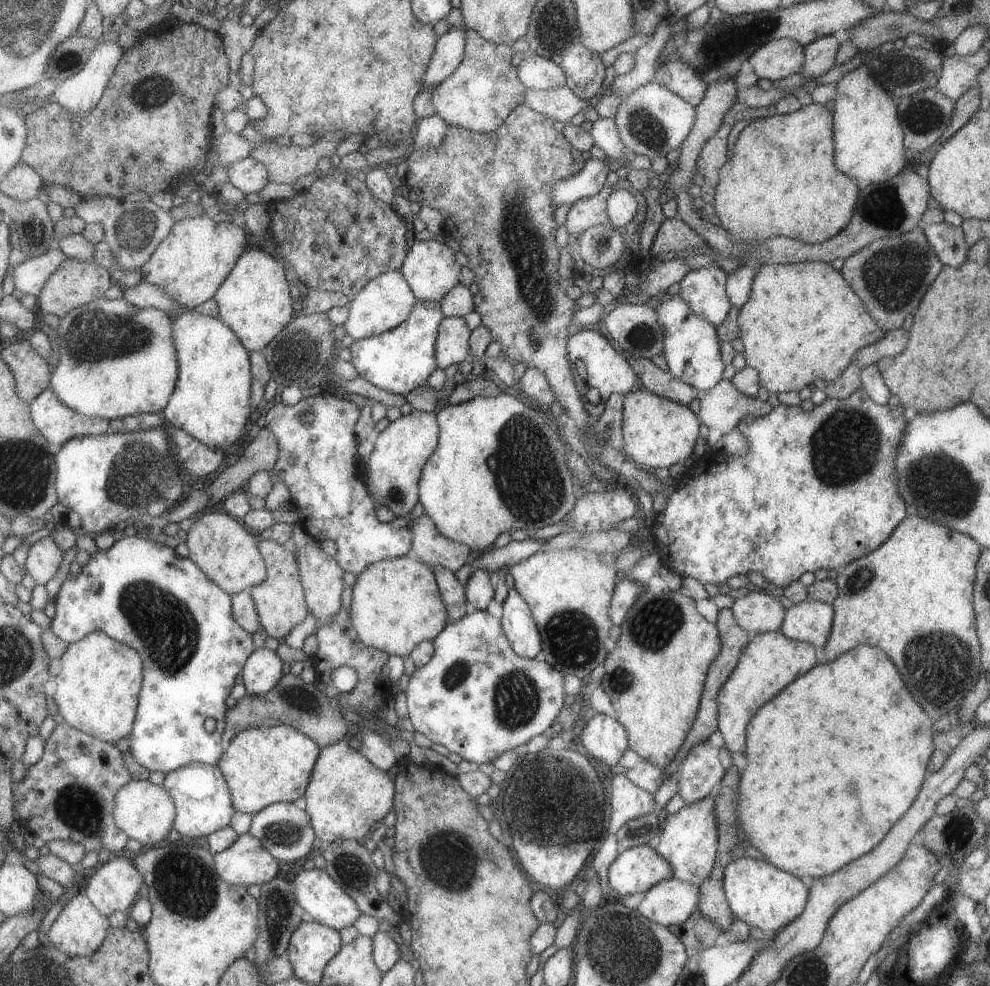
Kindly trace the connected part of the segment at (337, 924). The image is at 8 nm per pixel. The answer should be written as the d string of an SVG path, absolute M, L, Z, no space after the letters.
M302 870L291 884L296 903L304 910L305 918L308 920L317 921L338 932L341 928L352 926L354 920L361 914L353 899L331 880L325 870Z

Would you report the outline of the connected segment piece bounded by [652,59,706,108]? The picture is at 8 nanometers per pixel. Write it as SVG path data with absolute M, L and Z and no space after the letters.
M667 61L654 72L653 83L668 88L683 97L693 108L701 102L706 91L706 82L699 71L685 61Z

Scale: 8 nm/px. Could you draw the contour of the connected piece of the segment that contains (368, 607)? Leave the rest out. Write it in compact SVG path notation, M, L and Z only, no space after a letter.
M410 554L374 562L355 577L350 619L358 639L369 648L403 659L421 641L432 641L448 622L434 574Z

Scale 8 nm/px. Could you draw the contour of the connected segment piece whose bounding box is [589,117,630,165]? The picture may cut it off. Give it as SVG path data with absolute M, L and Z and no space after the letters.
M597 118L597 120L592 122L589 132L593 144L601 148L607 158L617 162L621 160L624 165L629 164L627 157L630 151L619 140L617 127L612 118Z

